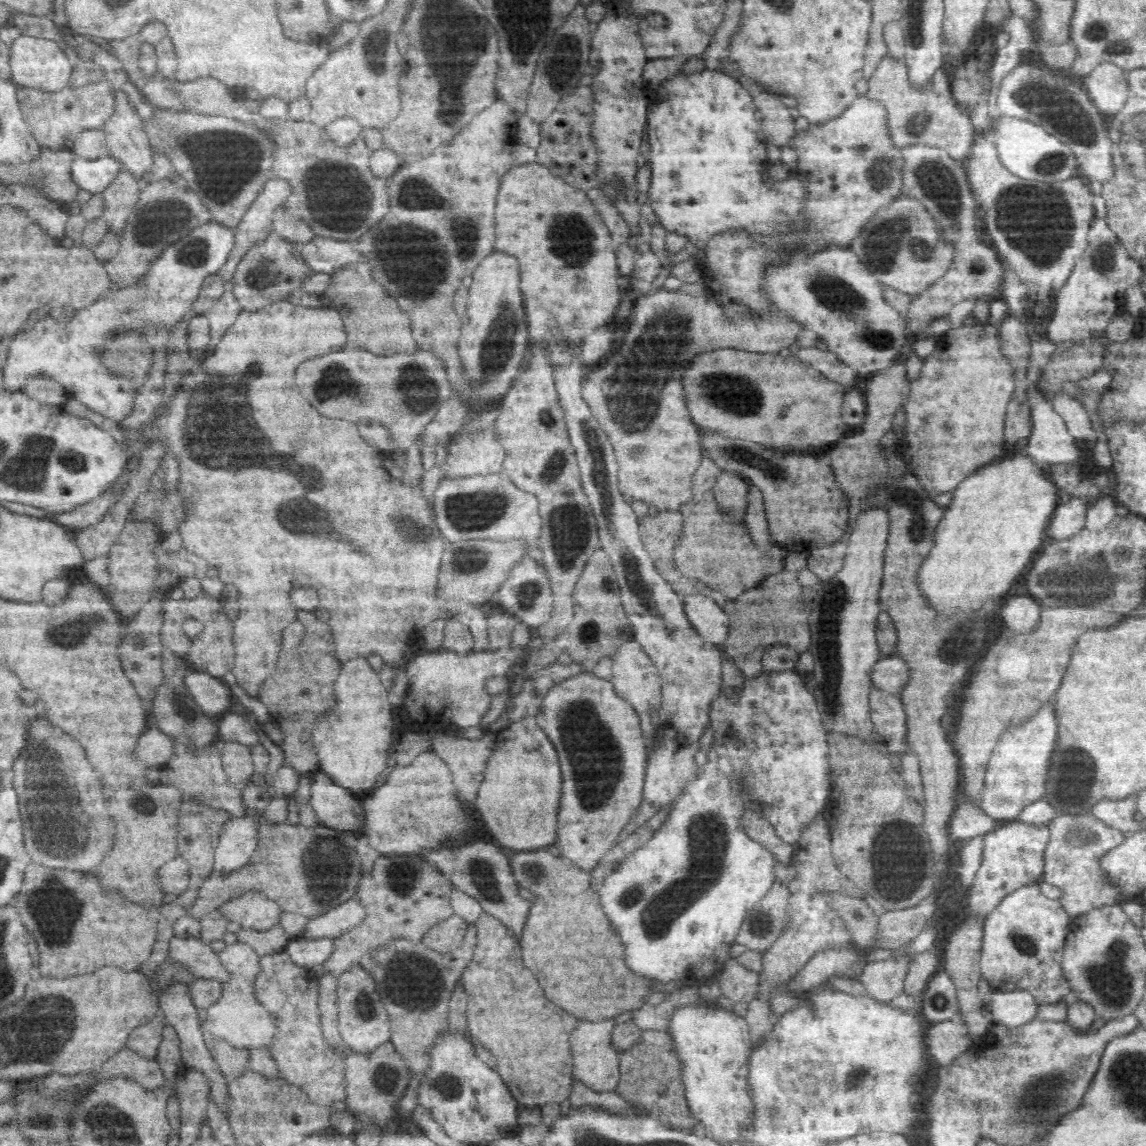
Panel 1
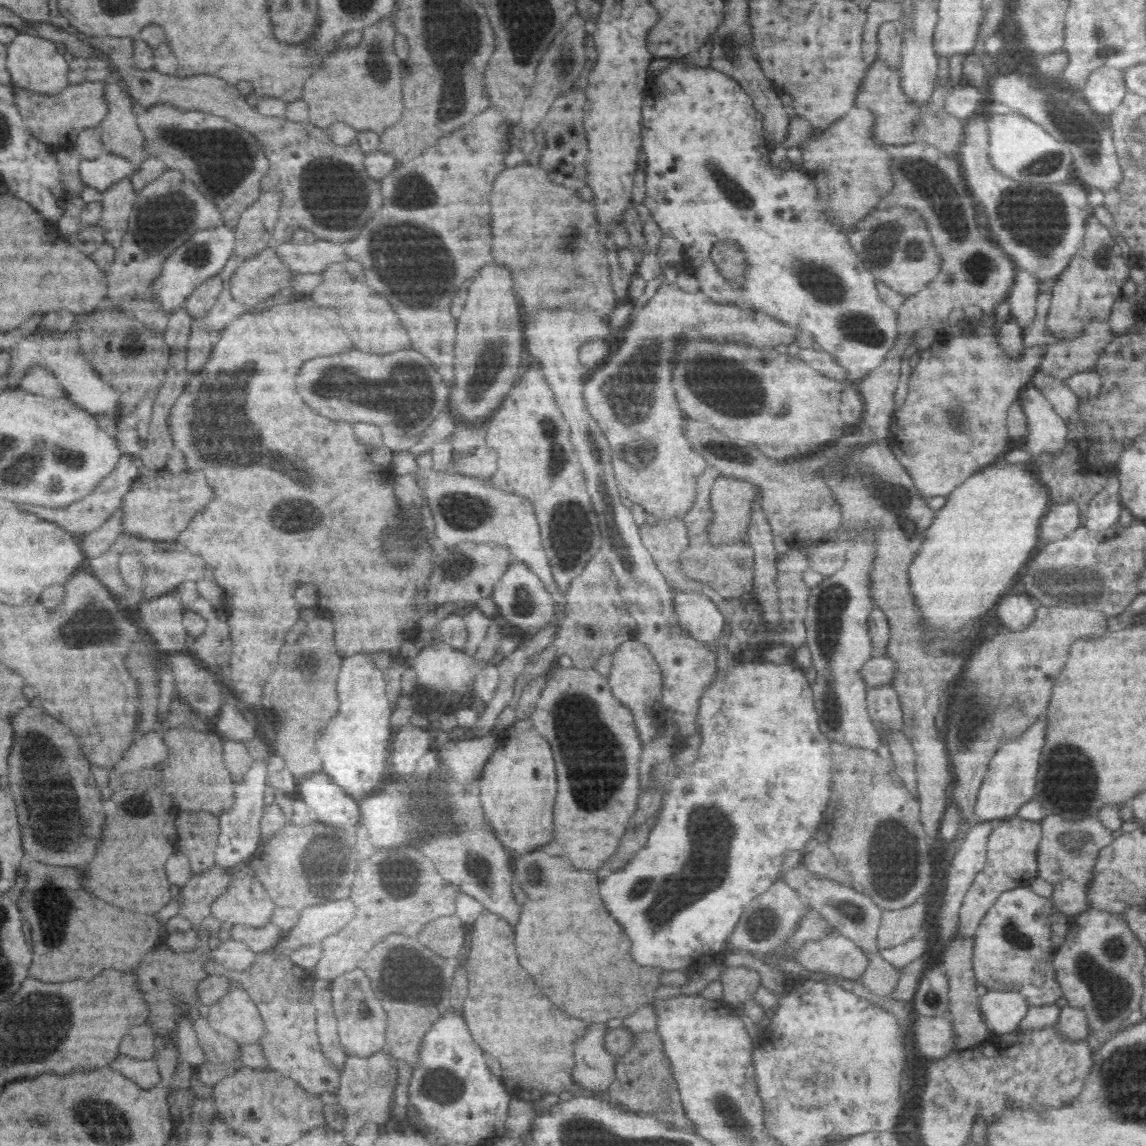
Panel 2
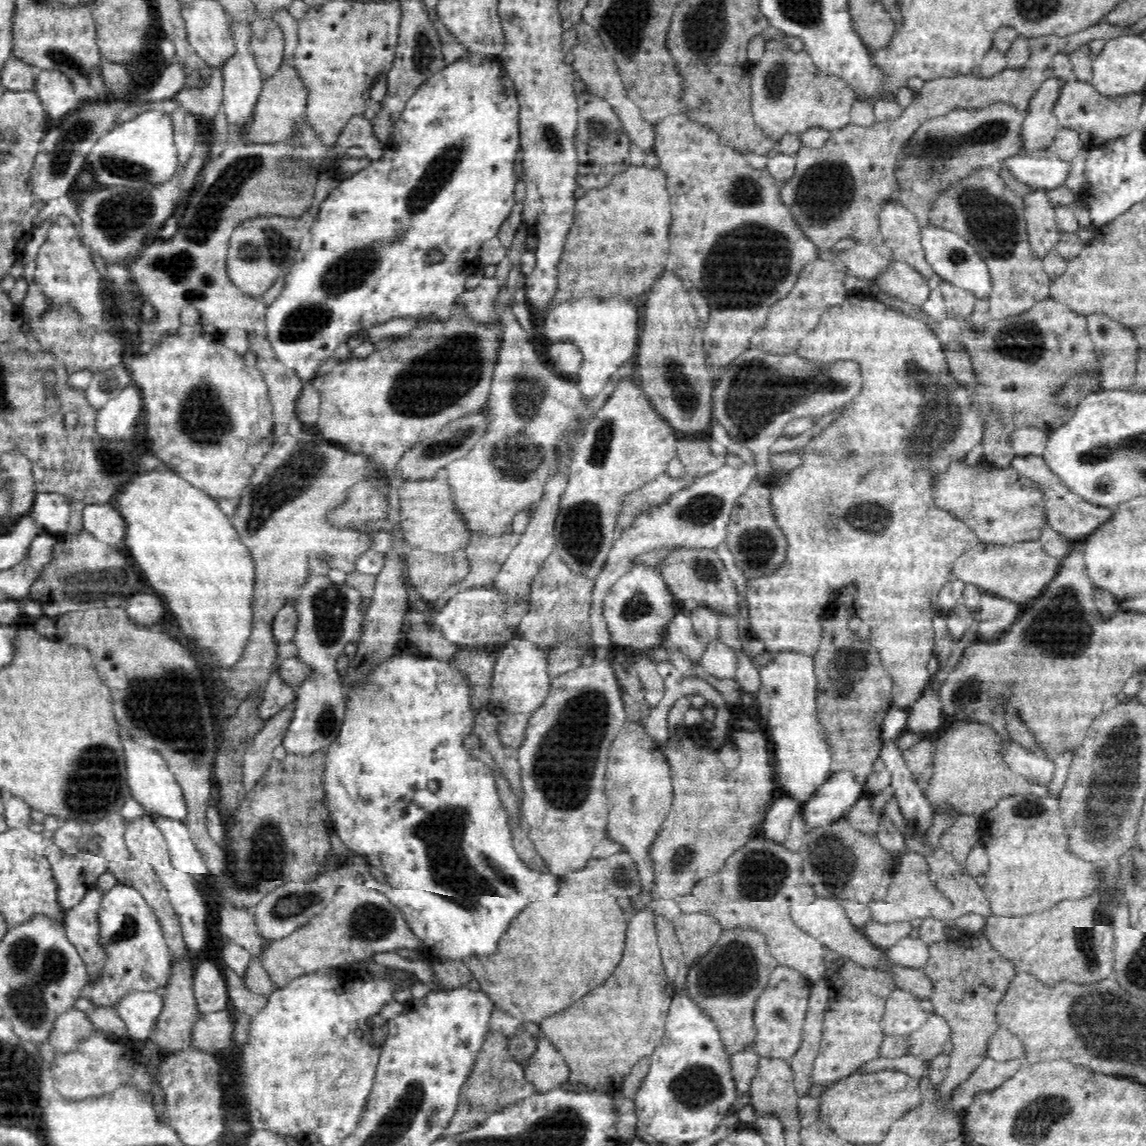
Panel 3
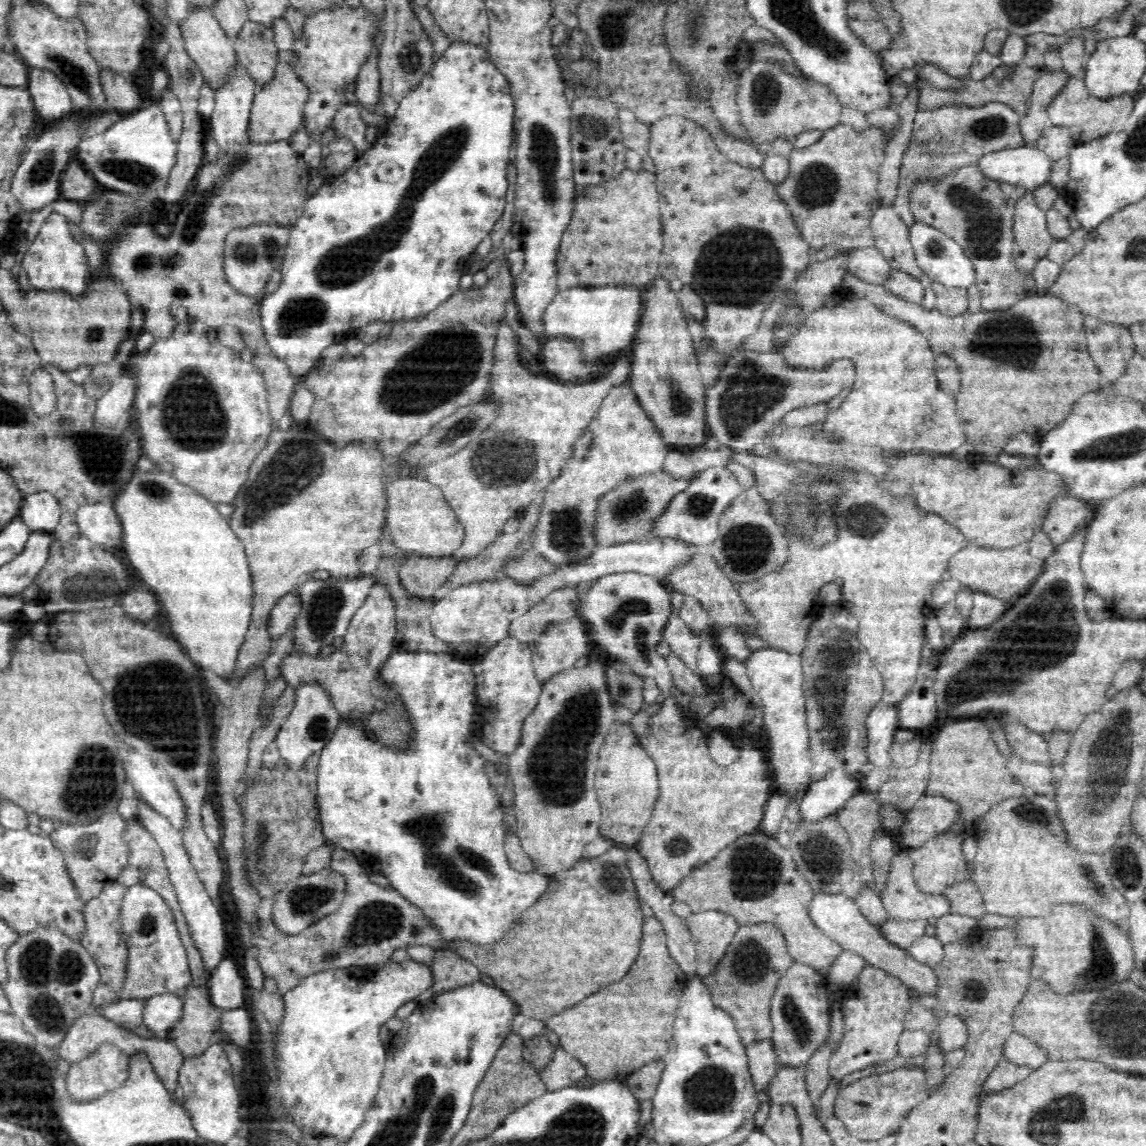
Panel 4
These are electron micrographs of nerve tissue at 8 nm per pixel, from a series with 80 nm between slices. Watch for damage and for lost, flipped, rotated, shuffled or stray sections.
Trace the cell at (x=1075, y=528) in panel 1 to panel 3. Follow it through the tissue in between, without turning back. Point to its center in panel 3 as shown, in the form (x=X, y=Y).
(x=101, y=522)

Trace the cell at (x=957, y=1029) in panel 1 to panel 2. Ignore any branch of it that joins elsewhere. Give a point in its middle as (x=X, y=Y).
(x=936, y=1037)

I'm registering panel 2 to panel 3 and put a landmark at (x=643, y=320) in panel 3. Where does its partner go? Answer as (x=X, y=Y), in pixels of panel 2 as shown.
(x=513, y=319)

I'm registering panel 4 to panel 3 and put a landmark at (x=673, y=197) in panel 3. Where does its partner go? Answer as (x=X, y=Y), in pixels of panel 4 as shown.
(x=662, y=196)

